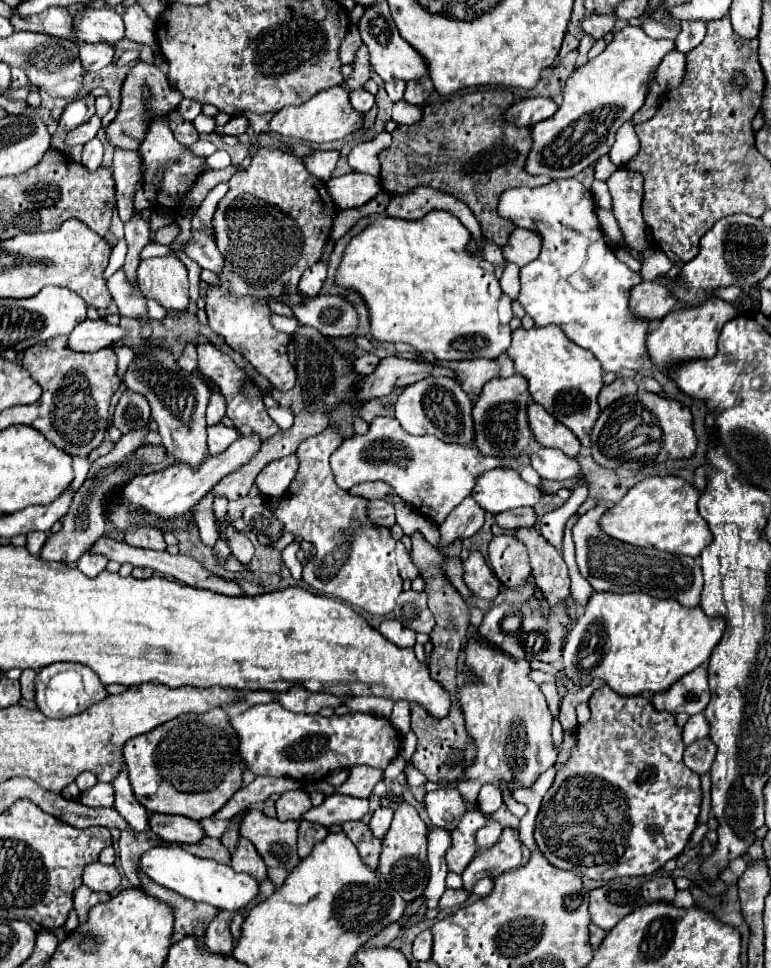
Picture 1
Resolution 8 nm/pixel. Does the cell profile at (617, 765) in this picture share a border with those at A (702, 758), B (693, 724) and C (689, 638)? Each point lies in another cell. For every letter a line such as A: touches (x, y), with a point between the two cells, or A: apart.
A: touches (688, 766)
B: touches (681, 738)
C: touches (626, 695)

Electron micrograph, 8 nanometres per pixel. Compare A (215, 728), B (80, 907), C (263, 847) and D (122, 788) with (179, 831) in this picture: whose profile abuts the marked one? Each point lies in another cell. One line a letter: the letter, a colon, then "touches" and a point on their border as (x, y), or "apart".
A: touches (175, 814)
B: apart
C: apart
D: touches (148, 821)

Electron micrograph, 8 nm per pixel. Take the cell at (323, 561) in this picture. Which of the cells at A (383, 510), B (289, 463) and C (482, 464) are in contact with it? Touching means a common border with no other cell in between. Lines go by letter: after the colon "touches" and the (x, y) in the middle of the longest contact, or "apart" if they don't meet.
A: touches (370, 519)
B: touches (294, 477)
C: touches (331, 468)

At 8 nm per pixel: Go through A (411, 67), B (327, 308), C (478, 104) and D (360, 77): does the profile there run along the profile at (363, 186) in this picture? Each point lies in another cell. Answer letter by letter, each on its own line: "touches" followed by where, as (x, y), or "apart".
A: apart
B: apart
C: touches (379, 183)
D: apart

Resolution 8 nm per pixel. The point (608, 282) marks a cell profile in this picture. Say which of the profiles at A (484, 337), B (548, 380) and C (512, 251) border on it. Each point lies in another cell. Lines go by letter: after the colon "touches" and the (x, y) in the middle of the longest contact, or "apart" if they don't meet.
A: apart
B: touches (573, 342)
C: touches (540, 243)

